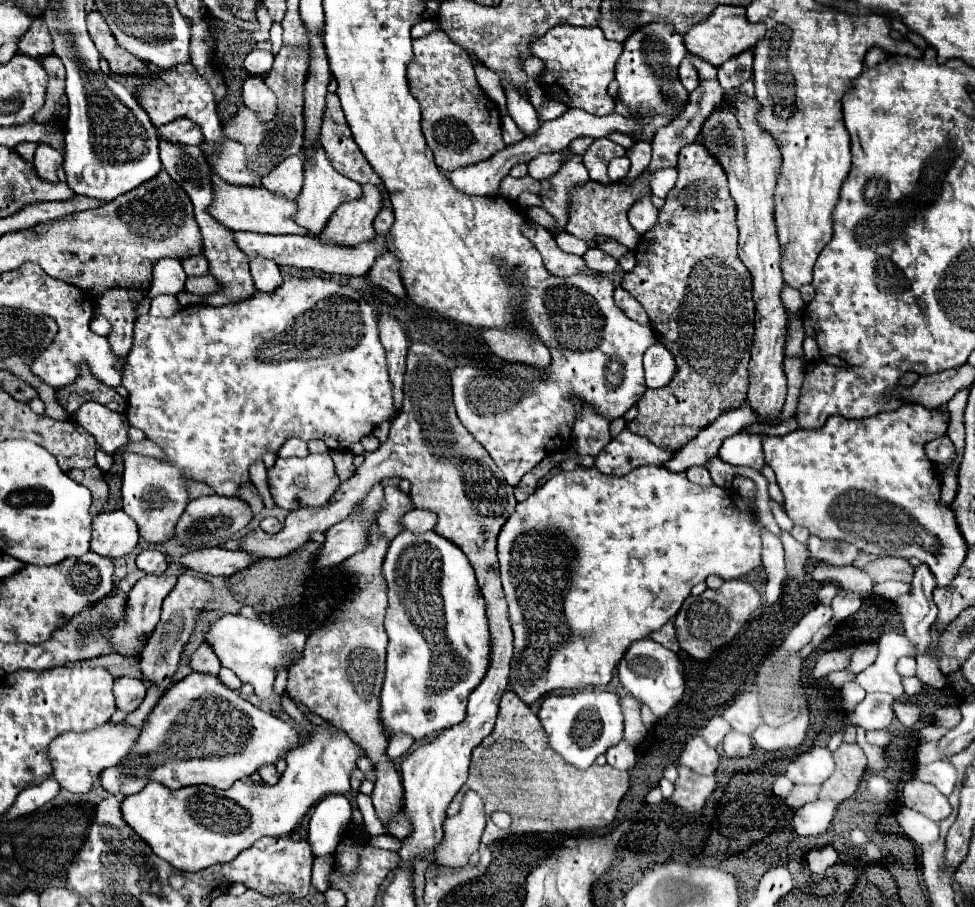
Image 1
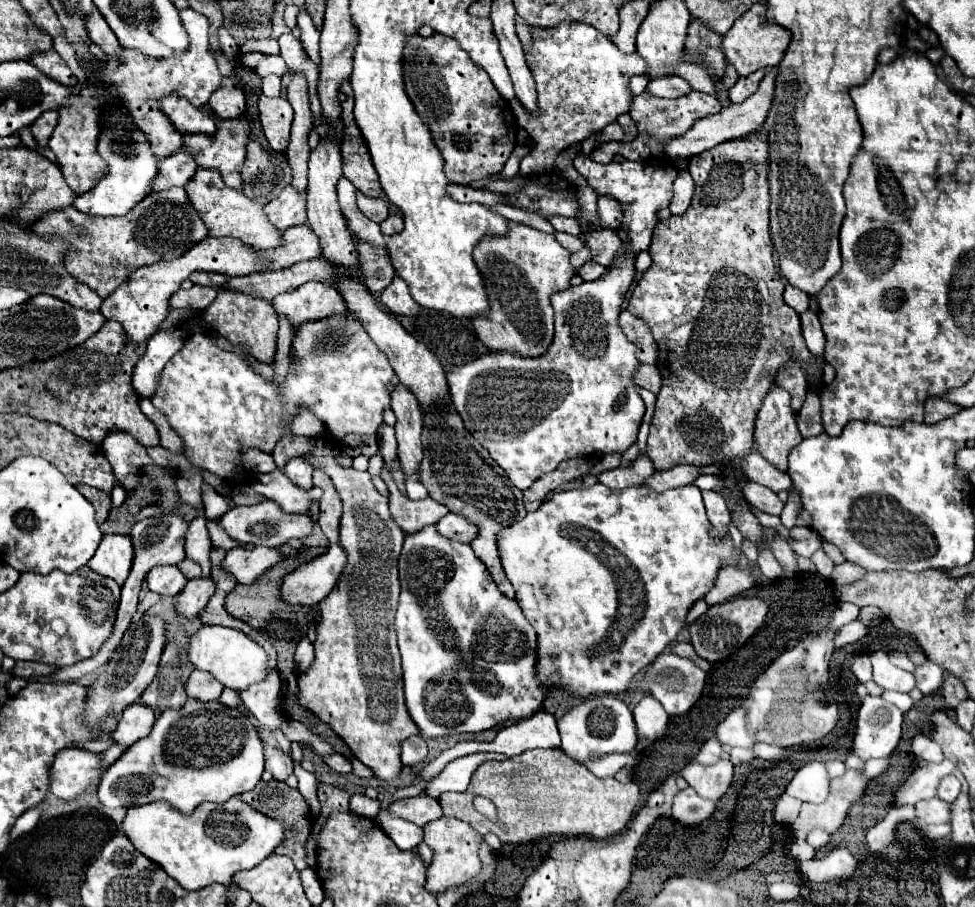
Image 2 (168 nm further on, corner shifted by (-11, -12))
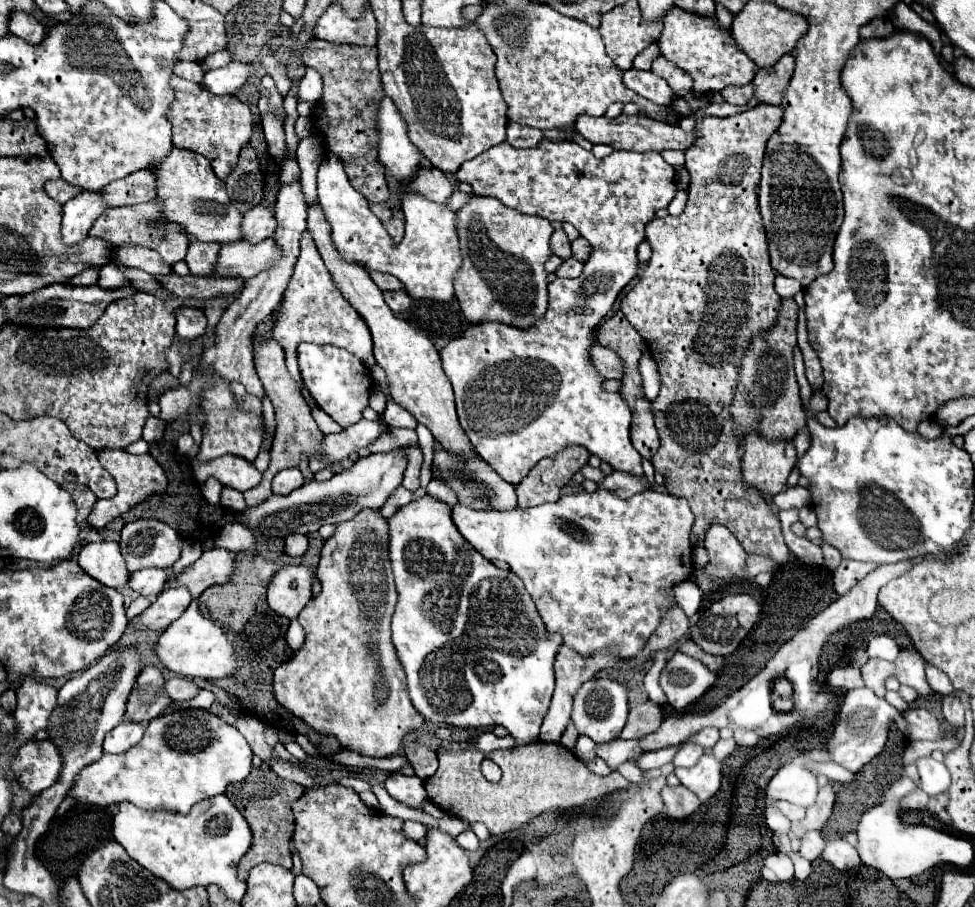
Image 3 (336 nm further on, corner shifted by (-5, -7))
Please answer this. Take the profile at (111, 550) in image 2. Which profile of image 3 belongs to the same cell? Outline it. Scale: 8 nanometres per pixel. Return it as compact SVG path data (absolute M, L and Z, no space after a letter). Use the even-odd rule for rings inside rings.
M114 541L88 543L78 555L78 565L92 579L104 583L106 587L116 589L128 583L126 563L122 559L122 553L118 551L118 543Z

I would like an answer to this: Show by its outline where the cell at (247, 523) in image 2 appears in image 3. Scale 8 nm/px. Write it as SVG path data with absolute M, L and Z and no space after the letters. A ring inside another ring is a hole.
M394 449L388 453L372 453L368 457L360 457L354 461L350 469L334 475L328 481L308 481L302 487L294 489L290 495L280 497L272 495L258 507L248 507L242 515L248 519L250 527L262 529L264 535L290 535L290 533L304 533L314 535L326 523L342 523L358 515L362 509L380 509L388 497L402 485L406 469L406 451Z

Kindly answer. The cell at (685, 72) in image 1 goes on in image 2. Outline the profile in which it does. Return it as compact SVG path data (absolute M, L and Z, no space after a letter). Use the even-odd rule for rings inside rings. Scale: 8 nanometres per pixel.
M670 76L666 80L648 82L646 90L650 94L654 94L654 96L660 96L660 98L680 98L684 94L690 94L692 86L684 78L680 78L680 76Z

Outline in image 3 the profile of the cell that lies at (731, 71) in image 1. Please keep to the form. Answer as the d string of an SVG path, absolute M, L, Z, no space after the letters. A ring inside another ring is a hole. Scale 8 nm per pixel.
M746 85L746 87L726 87L726 91L720 91L722 99L730 105L748 105L752 95L754 95L754 87Z

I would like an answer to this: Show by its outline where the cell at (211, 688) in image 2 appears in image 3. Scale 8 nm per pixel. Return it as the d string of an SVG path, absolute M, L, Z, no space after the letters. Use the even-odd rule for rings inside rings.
M174 677L174 679L168 679L164 683L164 691L172 701L184 701L184 699L194 697L198 687L186 677Z

